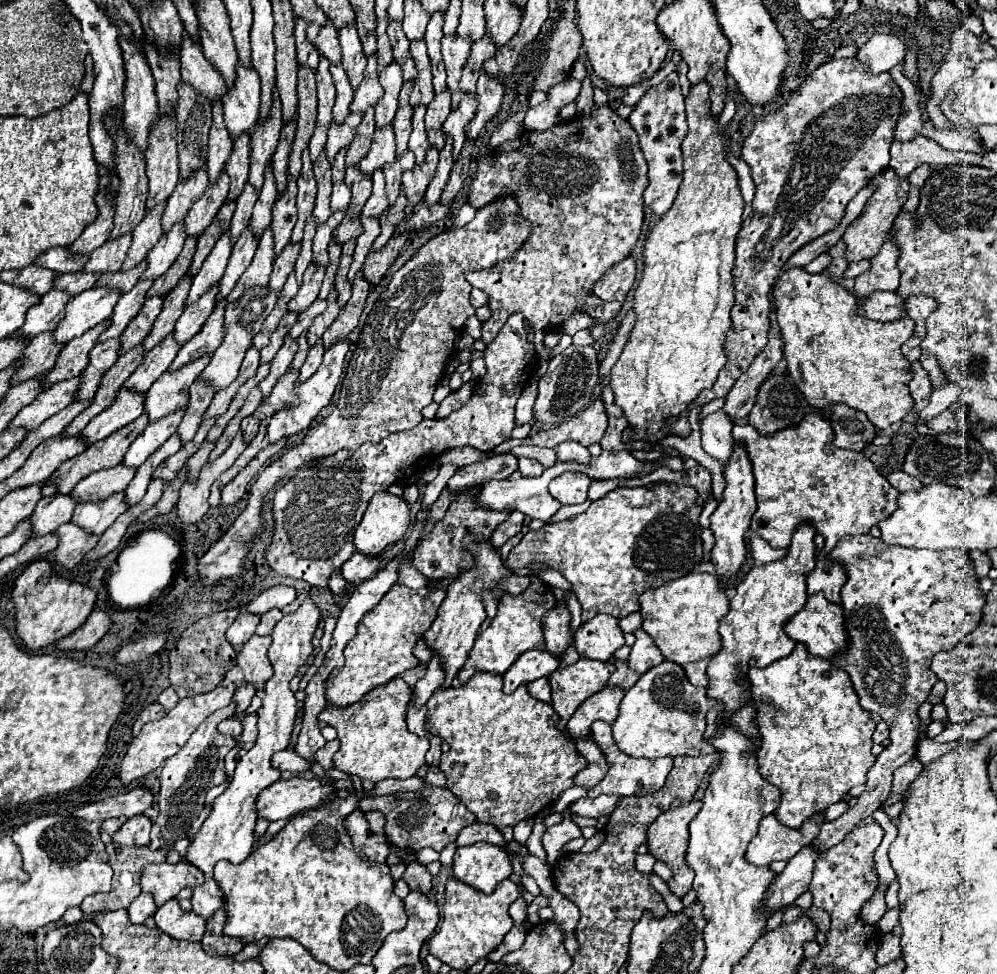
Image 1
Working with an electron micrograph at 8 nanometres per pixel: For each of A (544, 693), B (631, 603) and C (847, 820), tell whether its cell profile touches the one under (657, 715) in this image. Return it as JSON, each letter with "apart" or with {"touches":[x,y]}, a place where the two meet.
{"A":"apart","B":"apart","C":"apart"}

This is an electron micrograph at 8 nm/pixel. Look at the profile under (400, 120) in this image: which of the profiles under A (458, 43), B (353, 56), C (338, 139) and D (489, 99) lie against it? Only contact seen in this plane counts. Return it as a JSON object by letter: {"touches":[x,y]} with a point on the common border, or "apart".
{"A":"apart","B":"apart","C":"apart","D":"apart"}

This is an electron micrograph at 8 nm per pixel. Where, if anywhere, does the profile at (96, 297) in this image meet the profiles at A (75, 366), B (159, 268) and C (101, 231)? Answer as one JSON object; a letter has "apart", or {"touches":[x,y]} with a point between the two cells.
{"A":{"touches":[87,331]},"B":"apart","C":"apart"}

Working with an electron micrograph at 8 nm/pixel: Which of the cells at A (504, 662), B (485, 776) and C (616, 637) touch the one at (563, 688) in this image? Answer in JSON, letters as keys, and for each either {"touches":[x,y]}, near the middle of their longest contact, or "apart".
{"A":"apart","B":{"touches":[558,719]},"C":{"touches":[595,659]}}

